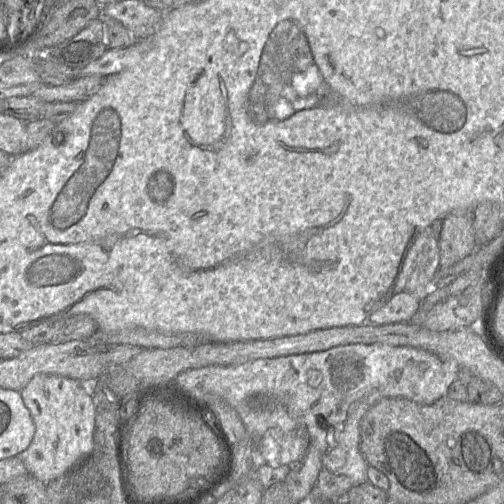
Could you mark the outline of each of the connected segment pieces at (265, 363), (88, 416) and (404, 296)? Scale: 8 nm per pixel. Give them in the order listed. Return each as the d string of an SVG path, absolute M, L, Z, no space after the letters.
M384 343L373 344L347 344L332 347L330 349L318 352L296 354L281 356L276 358L260 358L248 361L239 365L230 366L206 366L197 369L190 369L181 372L166 390L168 390L173 397L180 403L204 411L210 411L217 415L210 404L214 402L226 402L238 413L241 421L243 422L247 432L249 433L254 447L258 450L259 463L265 463L271 467L279 467L282 465L292 466L300 462L306 455L307 449L311 444L320 453L322 461L322 468L327 469L329 472L336 475L345 475L349 477L353 484L360 484L367 481L367 468L368 463L363 457L359 449L360 432L359 425L362 417L367 410L376 404L379 400L388 397L401 397L412 400L422 405L429 405L440 398L447 395L449 386L458 379L459 365L455 361L443 360L438 356L419 348L409 346L391 346Z
M54 374L34 376L20 394L30 411L35 434L28 448L16 457L21 459L29 475L47 485L92 454L95 427L92 395L86 393L80 381Z
M397 292L381 308L372 312L366 323L384 325L409 322L418 312L420 300L408 292Z

